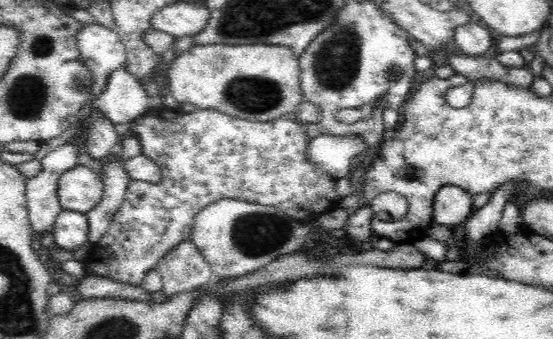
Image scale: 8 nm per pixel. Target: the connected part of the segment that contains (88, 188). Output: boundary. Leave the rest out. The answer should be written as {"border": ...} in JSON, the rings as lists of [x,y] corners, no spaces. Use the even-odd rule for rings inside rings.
{"border":[[[78,165],[60,176],[56,192],[62,209],[88,213],[104,195],[103,176]]]}

